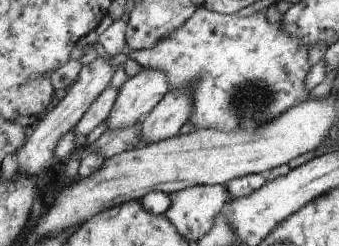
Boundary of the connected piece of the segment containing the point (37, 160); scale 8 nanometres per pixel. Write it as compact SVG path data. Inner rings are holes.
M100 56L92 63L81 68L76 80L60 95L56 106L33 125L27 142L22 147L20 155L18 155L20 172L35 177L39 172L45 170L48 165L52 165L52 159L55 157L54 149L56 149L60 137L66 131L74 131L78 123L82 121L84 114L90 109L90 106L106 91L110 81L112 81L115 68L108 59Z

